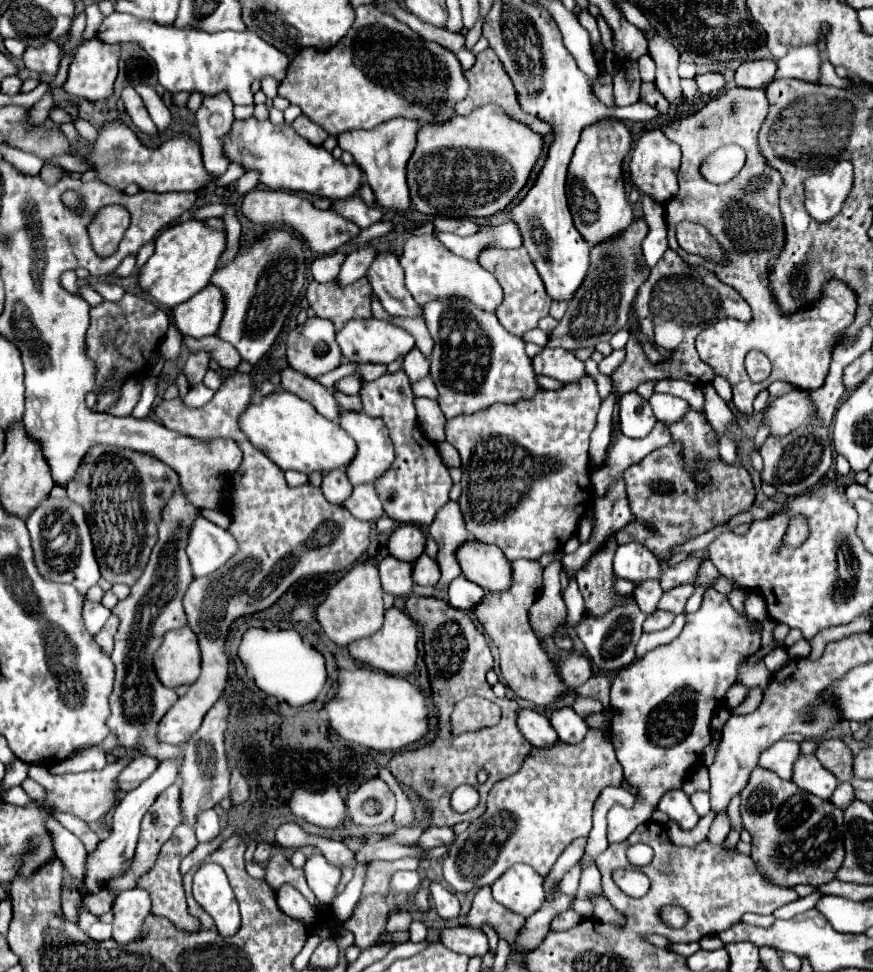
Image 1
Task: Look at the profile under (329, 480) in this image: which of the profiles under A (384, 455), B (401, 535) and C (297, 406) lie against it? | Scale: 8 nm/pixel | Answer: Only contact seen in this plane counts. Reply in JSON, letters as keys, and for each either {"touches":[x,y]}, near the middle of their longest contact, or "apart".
{"A":{"touches":[348,478]},"B":"apart","C":{"touches":[333,469]}}

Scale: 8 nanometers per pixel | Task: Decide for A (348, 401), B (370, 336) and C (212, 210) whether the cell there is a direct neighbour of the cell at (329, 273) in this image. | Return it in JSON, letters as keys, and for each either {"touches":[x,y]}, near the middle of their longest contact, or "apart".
{"A":"apart","B":"apart","C":"apart"}

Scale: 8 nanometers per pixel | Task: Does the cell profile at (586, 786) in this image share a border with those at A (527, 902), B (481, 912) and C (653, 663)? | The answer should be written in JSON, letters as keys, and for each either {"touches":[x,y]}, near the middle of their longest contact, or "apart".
{"A":{"touches":[519,863]},"B":{"touches":[481,887]},"C":{"touches":[615,755]}}

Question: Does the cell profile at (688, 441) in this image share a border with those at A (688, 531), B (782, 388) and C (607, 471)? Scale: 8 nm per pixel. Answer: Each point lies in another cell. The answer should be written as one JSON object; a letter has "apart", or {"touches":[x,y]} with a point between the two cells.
{"A":{"touches":[683,450]},"B":"apart","C":{"touches":[669,430]}}

